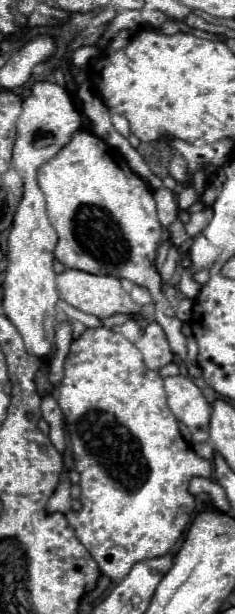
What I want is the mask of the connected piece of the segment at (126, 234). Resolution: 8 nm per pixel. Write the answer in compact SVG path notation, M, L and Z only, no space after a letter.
M76 130L72 140L46 164L38 170L38 186L46 196L48 218L58 232L58 246L54 250L56 260L60 260L66 268L76 268L88 274L108 274L116 278L126 278L142 288L146 288L156 304L156 322L164 328L166 338L172 350L186 360L186 338L182 334L182 322L174 316L174 310L164 296L160 272L156 272L156 250L162 240L162 226L156 216L156 200L148 182L130 170L128 162L118 154L118 150L110 148L102 138L92 134L90 130Z

